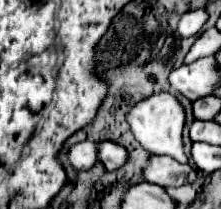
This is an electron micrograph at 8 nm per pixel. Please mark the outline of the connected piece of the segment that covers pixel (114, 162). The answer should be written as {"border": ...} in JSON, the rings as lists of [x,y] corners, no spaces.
{"border":[[[99,141],[97,157],[107,167],[107,171],[111,171],[111,169],[121,167],[121,163],[125,163],[125,149],[113,141]]]}

